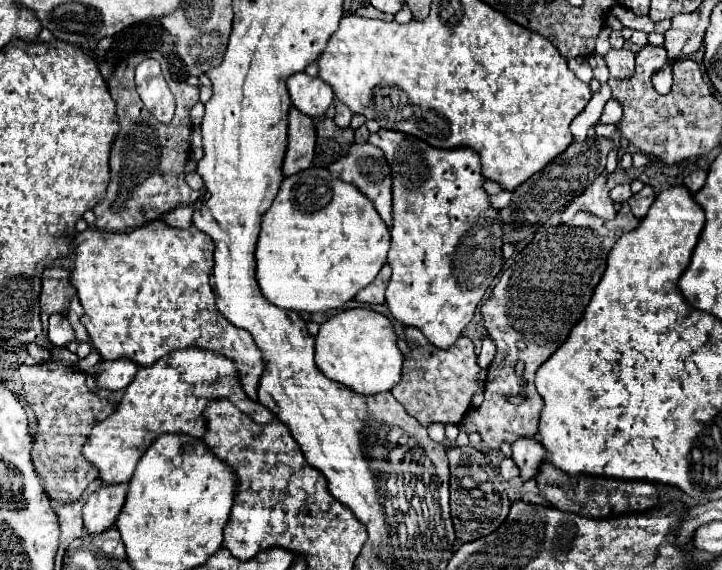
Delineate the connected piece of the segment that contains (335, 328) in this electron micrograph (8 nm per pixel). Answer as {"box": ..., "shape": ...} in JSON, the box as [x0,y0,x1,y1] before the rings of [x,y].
{"box":[315,308,405,394],"shape":[[[347,308],[321,324],[315,342],[315,362],[327,378],[359,394],[377,394],[397,386],[405,356],[397,346],[397,334],[387,316],[369,308]]]}

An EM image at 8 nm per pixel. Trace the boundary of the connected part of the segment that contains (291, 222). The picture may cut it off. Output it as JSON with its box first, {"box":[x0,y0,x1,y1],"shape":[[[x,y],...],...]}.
{"box":[255,168,389,312],"shape":[[[307,168],[283,180],[275,202],[261,216],[261,234],[255,248],[259,288],[271,304],[285,310],[325,312],[341,308],[379,274],[387,262],[389,238],[389,230],[373,202],[357,186],[331,178],[325,168]]]}

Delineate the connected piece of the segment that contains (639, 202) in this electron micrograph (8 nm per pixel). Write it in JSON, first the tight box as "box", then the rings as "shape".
{"box":[629,186,655,218],"shape":[[[643,186],[641,192],[633,194],[629,198],[629,206],[631,206],[631,212],[637,216],[637,218],[643,218],[647,214],[647,210],[651,208],[651,204],[655,202],[655,190],[651,186]]]}

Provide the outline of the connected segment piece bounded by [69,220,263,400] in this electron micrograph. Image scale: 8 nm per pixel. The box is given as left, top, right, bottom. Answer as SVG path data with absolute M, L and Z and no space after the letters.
M163 220L147 222L137 230L105 232L87 228L75 236L73 268L69 280L77 288L77 296L85 314L81 324L91 336L93 348L99 350L103 360L129 358L141 366L151 366L161 356L181 348L205 348L221 352L237 364L239 380L251 400L257 400L259 376L263 372L263 358L251 334L233 326L215 306L209 276L213 270L213 240L199 232L195 226L185 230L171 228Z

